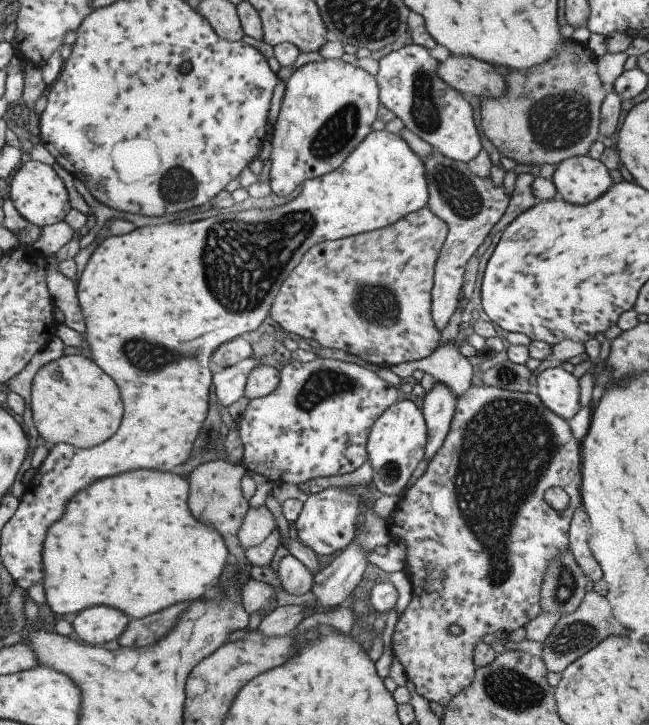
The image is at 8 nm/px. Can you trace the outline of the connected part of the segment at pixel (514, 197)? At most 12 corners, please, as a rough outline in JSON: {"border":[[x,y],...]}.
{"border":[[519,173],[509,197],[509,206],[490,234],[507,225],[539,202],[531,194],[534,177]]}

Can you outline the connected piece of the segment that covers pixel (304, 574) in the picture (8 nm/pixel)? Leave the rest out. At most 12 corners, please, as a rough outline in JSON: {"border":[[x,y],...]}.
{"border":[[289,553],[275,572],[288,594],[311,591],[312,574]]}

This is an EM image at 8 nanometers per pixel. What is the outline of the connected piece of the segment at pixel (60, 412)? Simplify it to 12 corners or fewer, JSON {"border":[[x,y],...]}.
{"border":[[61,355],[30,386],[34,429],[91,448],[119,426],[117,386]]}

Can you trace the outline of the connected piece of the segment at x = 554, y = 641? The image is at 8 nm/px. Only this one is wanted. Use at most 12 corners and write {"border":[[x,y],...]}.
{"border":[[585,592],[542,642],[547,672],[609,636],[629,636],[606,597]]}

